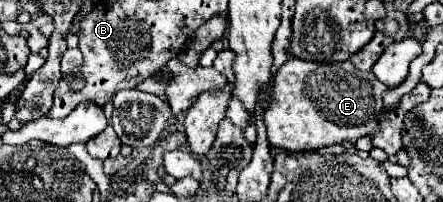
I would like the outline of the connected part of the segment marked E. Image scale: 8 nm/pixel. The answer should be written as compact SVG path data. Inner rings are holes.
M292 57L274 75L270 105L264 111L268 141L272 147L282 147L286 151L312 151L344 141L354 143L378 129L378 115L384 109L382 93L386 89L390 87L382 85L376 77L372 79L372 73L358 71L350 61L342 61L342 65L322 65L316 61L298 61L298 57Z

